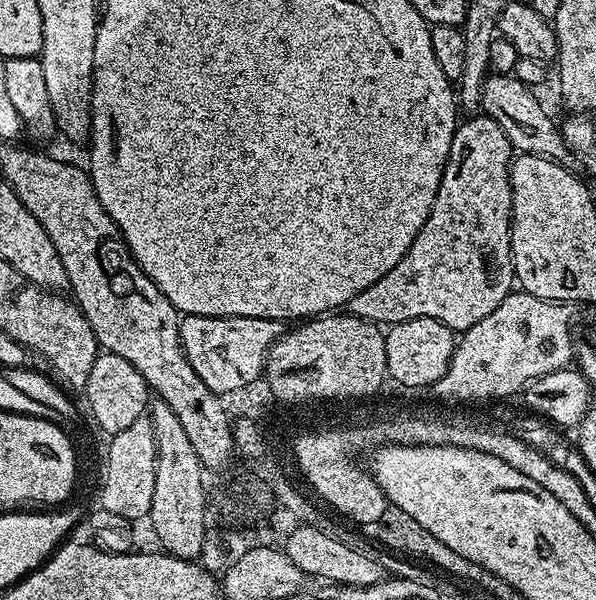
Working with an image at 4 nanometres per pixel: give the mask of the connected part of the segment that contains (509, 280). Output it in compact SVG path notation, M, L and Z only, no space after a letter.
M473 115L470 117L473 117L470 121L462 120L458 124L455 135L451 139L451 151L447 155L447 163L441 176L441 186L435 195L435 203L431 203L431 215L427 215L427 223L423 223L419 235L415 235L415 243L411 243L407 255L403 255L403 259L399 259L399 263L395 263L395 267L391 267L391 271L387 271L387 275L383 275L383 279L371 283L371 287L367 287L367 291L359 291L359 295L355 295L355 299L349 301L347 306L348 312L374 323L384 323L386 326L398 325L407 319L426 317L427 319L435 319L439 323L443 323L448 329L464 331L475 327L475 323L479 323L479 319L491 315L491 311L495 311L495 307L499 307L499 303L503 303L503 299L514 288L515 278L513 275L513 256L511 255L513 204L511 203L509 163L515 156L515 150L507 139L507 135L503 135L503 127L499 127L499 123L495 123L493 117L484 115Z

